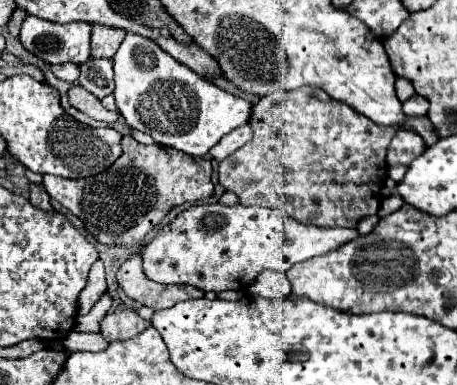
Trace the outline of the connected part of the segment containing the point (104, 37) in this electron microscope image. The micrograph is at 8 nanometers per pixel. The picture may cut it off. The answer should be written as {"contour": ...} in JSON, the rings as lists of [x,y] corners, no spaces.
{"contour":[[[94,24],[92,26],[92,56],[112,60],[112,56],[116,54],[118,46],[124,40],[124,36],[126,34],[118,28],[108,28],[108,26]]]}

